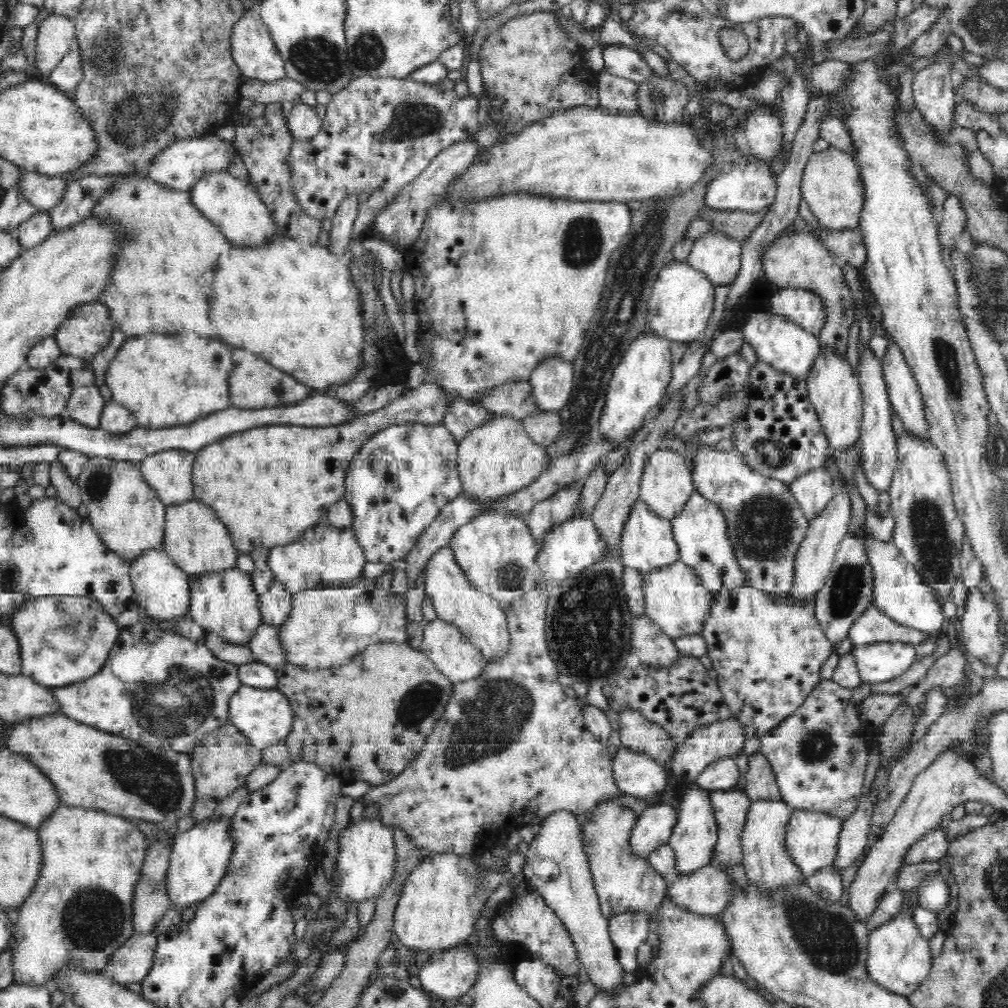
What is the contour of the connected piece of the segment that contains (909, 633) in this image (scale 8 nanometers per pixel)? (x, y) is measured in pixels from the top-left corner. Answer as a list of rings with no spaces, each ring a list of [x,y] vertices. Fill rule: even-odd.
[[[875,606],[868,607],[857,618],[848,632],[848,639],[854,647],[878,641],[900,641],[916,646],[924,640],[935,640],[939,634],[924,633],[894,622]]]

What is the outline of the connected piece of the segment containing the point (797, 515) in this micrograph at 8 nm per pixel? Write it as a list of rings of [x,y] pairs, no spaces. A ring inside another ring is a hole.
[[[708,446],[695,454],[695,465],[691,466],[691,477],[696,491],[708,501],[716,503],[727,519],[727,533],[734,546],[735,559],[747,571],[747,585],[763,590],[782,600],[792,590],[794,562],[801,542],[806,538],[809,518],[793,498],[789,486],[781,480],[768,478],[752,470],[740,454],[733,451],[720,451]]]

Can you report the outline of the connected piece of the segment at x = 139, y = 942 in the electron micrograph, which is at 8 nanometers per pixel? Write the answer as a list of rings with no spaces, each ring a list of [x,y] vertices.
[[[156,932],[132,935],[111,954],[102,972],[122,986],[142,982],[155,964],[156,935]]]

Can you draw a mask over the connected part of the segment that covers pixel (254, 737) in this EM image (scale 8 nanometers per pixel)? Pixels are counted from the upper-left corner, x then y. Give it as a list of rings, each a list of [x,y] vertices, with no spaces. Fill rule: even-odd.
[[[242,685],[229,702],[228,722],[243,732],[256,749],[284,742],[293,727],[294,713],[287,695],[276,688],[254,688]]]

